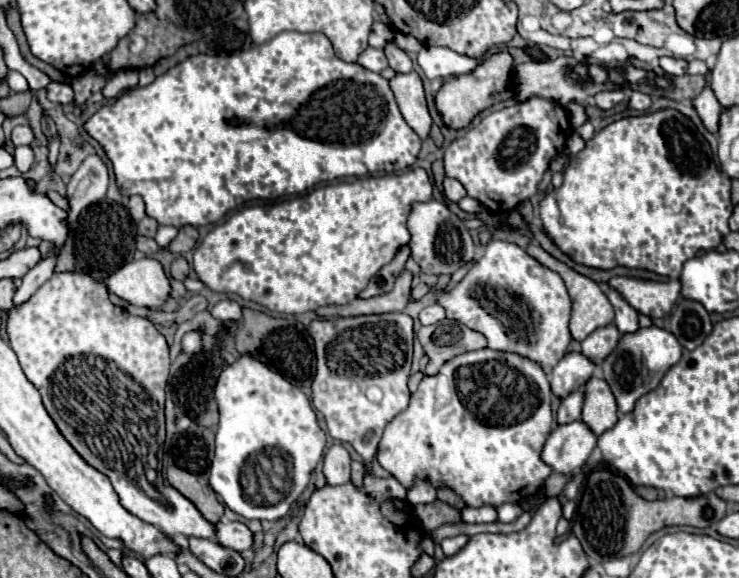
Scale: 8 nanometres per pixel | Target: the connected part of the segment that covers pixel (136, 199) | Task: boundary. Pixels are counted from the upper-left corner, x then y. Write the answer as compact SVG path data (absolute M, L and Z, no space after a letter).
M130 196L128 208L130 208L130 214L132 214L134 220L142 220L146 216L146 204L140 196Z

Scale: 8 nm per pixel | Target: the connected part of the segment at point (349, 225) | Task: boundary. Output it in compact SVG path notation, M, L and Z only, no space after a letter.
M410 168L404 174L368 176L356 182L322 186L304 198L282 200L270 206L250 206L234 212L224 224L214 226L194 250L194 270L210 290L234 292L244 300L258 302L282 314L300 314L328 304L348 304L364 290L368 280L410 242L406 220L412 204L430 200L434 200L434 196L428 172L424 168Z

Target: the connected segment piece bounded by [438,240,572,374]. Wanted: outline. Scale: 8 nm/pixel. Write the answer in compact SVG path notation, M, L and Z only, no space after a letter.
M488 242L484 256L466 272L456 288L438 292L438 304L444 306L446 318L482 332L488 338L488 348L524 354L540 362L546 374L566 354L572 340L568 330L572 302L564 280L512 242Z

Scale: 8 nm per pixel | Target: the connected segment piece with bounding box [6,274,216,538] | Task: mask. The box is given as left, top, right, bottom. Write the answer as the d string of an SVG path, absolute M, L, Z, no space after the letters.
M54 274L24 306L16 306L8 312L8 320L6 320L6 332L10 338L10 348L16 352L20 366L26 374L26 378L38 388L38 392L42 394L42 402L50 414L50 418L56 422L58 430L62 432L62 436L72 444L72 448L96 470L100 470L102 474L106 474L116 490L116 494L120 496L122 506L132 512L134 516L138 516L144 522L150 522L154 526L158 526L164 534L174 536L174 534L182 534L186 538L196 536L196 538L214 538L216 536L216 528L214 524L210 524L200 512L198 508L184 498L176 488L170 488L164 484L162 478L162 446L164 446L164 388L168 384L168 372L170 372L170 356L168 356L168 344L164 334L148 320L148 318L140 318L140 316L132 316L128 314L124 308L118 308L110 302L108 298L108 288L104 286L104 282L96 282L94 278L88 278L88 274Z

